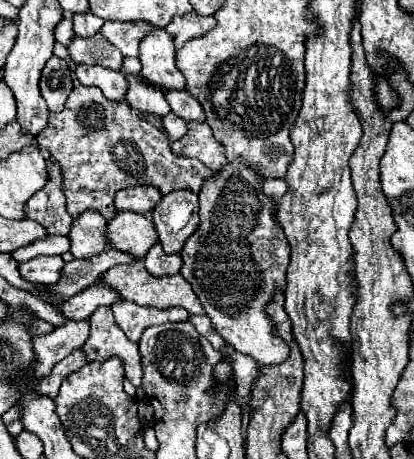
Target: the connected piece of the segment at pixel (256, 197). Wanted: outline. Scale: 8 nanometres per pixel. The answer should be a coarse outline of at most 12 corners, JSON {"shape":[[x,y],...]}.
{"shape":[[238,159],[200,191],[180,275],[258,365],[288,345],[264,307],[290,245]]}

